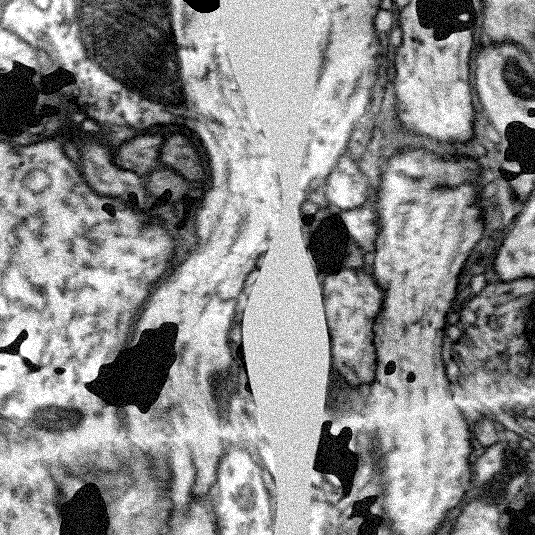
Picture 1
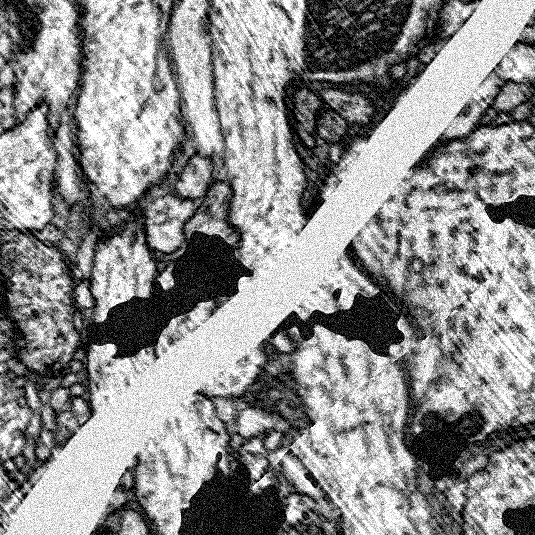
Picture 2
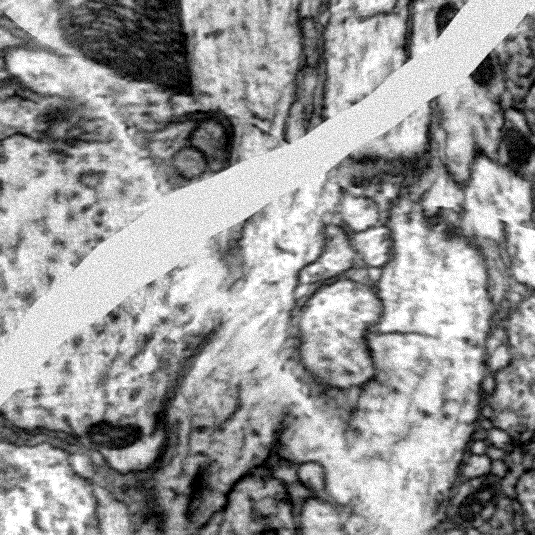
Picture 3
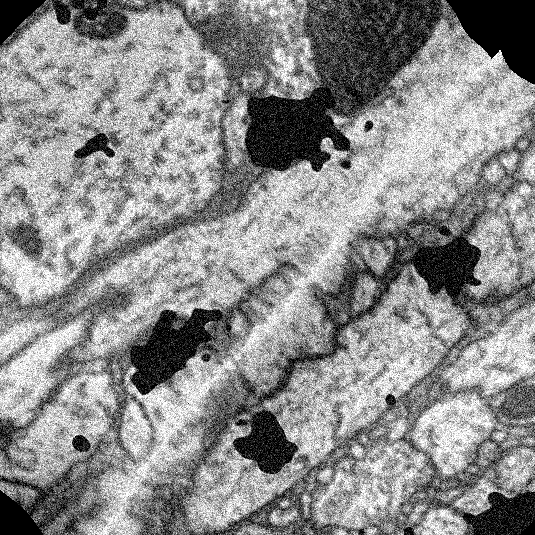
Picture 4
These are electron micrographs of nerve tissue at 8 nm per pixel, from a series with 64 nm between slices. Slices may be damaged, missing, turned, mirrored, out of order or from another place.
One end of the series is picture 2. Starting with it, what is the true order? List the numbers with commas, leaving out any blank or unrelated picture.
2, 3, 1, 4

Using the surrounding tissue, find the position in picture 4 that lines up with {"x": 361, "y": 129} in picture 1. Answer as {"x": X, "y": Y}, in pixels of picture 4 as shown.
{"x": 414, "y": 228}

